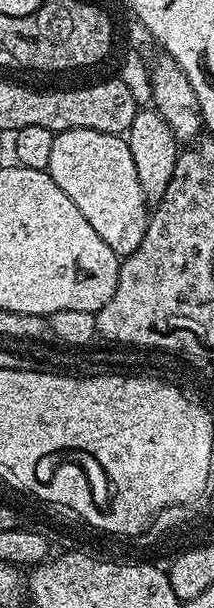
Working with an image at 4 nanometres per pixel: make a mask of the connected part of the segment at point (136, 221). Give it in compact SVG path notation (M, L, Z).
M65 129L55 136L52 143L52 163L48 172L60 191L64 191L64 195L68 195L68 199L80 207L80 212L84 214L84 219L88 219L88 223L92 223L96 235L100 235L100 239L104 239L104 243L108 243L108 247L112 247L119 258L128 256L140 247L148 220L148 202L144 191L140 191L136 162L132 159L130 144L125 136L91 129Z

